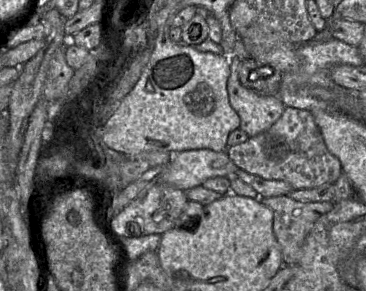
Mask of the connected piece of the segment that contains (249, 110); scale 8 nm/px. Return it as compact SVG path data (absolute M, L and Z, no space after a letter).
M234 52L227 56L230 63L229 102L240 117L239 128L252 137L268 130L281 117L286 106L277 95L261 94L242 86L239 80L241 57Z

